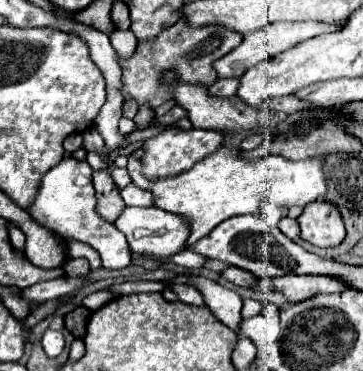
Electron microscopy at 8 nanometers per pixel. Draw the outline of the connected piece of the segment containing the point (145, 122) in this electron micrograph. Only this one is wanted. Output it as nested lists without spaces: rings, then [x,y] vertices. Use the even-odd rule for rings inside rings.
[[[146,105],[141,106],[133,119],[137,125],[137,130],[143,130],[145,128],[148,128],[154,115],[155,111],[152,110],[152,108]]]

